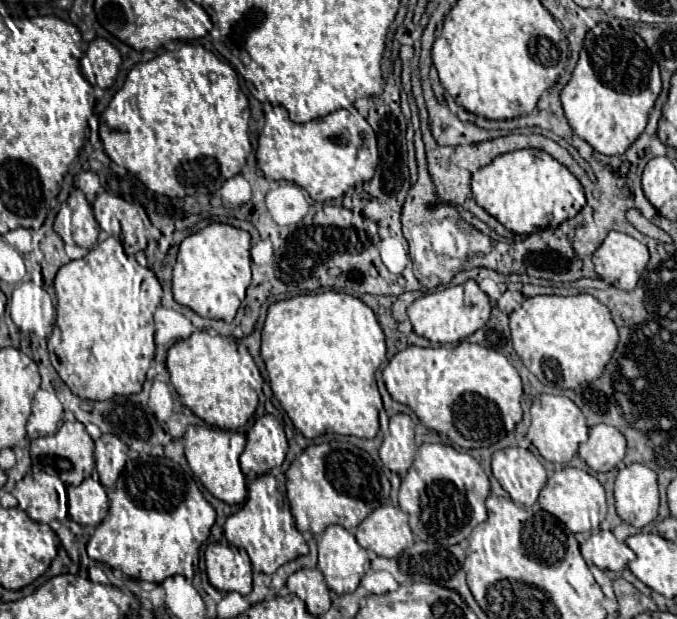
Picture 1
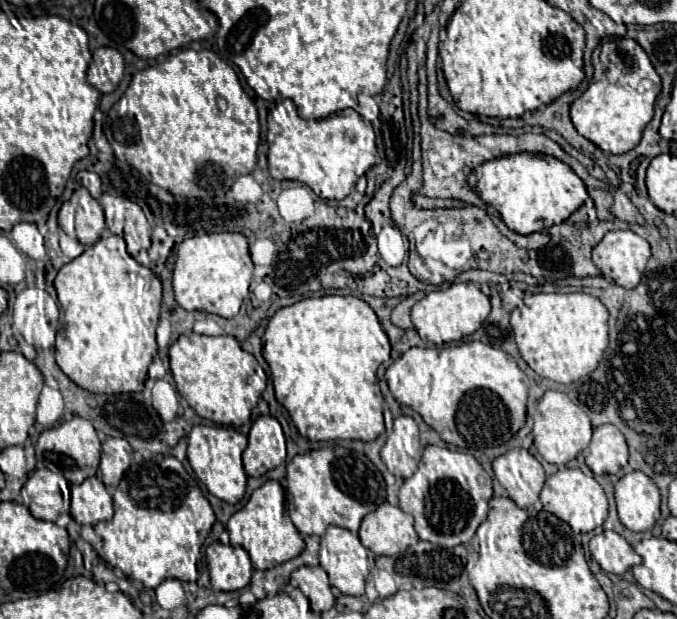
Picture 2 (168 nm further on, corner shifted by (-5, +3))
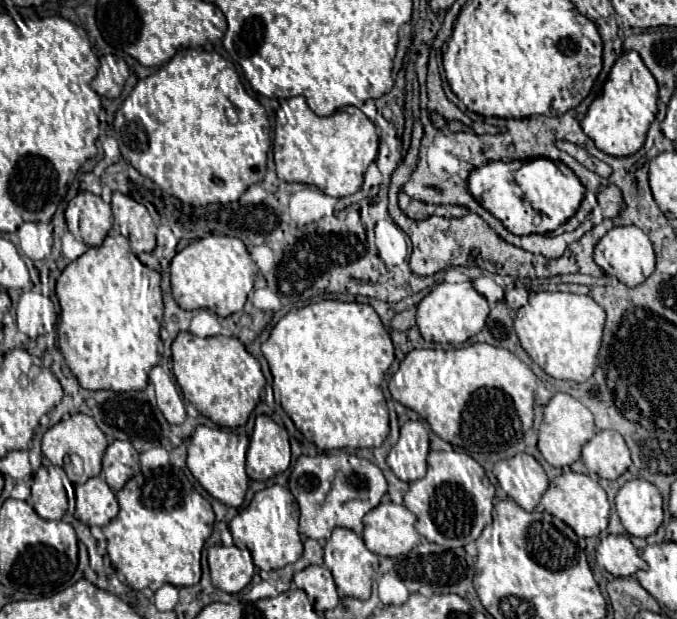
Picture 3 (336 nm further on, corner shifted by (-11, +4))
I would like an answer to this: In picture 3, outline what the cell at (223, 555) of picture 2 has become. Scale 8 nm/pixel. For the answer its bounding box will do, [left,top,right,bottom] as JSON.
[207,546,253,594]

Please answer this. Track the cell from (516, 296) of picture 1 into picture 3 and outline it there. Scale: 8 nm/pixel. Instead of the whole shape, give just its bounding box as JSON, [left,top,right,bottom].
[505,287,529,310]

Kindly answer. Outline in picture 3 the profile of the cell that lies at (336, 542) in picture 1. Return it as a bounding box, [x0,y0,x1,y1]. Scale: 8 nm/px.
[325,528,375,600]

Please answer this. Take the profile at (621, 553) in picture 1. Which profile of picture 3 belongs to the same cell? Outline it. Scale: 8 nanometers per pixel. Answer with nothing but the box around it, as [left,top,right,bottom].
[597,536,647,576]

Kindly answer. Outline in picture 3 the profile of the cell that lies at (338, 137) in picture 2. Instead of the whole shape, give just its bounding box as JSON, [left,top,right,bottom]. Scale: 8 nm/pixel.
[273,96,379,198]

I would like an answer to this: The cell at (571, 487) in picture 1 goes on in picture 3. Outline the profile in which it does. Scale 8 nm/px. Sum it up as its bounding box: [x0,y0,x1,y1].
[541,470,609,538]

